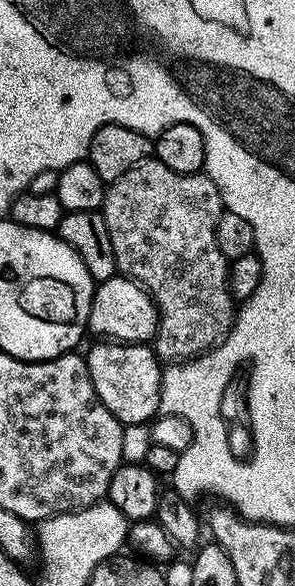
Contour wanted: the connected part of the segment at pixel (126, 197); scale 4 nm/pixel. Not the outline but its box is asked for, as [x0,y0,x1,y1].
[100,157,236,365]

